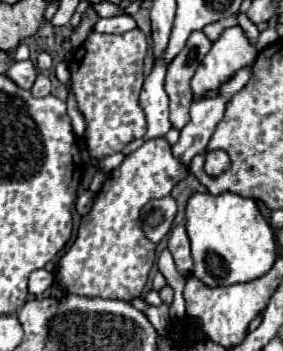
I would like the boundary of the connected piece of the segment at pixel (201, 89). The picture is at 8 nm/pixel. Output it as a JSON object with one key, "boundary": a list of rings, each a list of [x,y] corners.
{"boundary":[[[240,26],[228,28],[220,40],[212,44],[212,50],[206,54],[192,78],[194,102],[202,100],[208,90],[220,88],[238,70],[252,66],[256,54],[256,48],[248,42]]]}

